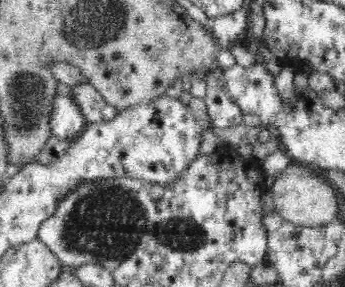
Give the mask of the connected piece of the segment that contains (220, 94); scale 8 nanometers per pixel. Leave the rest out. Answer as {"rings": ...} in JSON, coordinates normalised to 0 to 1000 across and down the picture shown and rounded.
{"rings":[[[623,230],[591,265],[597,324],[588,338],[612,449],[658,449],[704,415],[704,387],[672,352],[646,268],[652,244],[641,230]]]}

